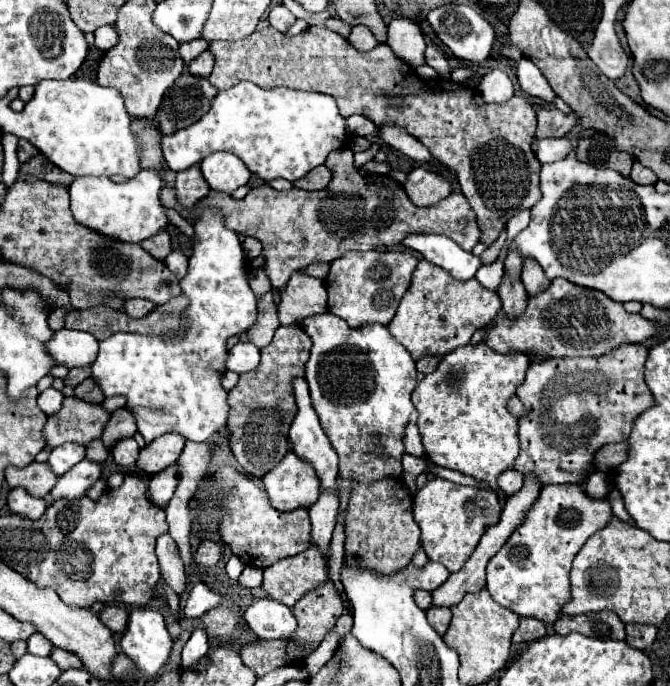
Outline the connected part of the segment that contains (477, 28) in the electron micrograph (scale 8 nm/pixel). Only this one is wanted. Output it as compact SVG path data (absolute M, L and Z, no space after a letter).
M450 2L450 4L438 6L436 10L428 12L426 20L432 26L432 30L436 32L436 36L454 52L456 58L464 58L464 60L472 60L472 62L482 62L488 58L488 54L492 50L492 42L494 42L494 30L492 30L490 22L486 18L482 18L472 6Z

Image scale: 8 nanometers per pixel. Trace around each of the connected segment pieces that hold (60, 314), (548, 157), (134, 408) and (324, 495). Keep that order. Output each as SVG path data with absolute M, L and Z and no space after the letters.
M57 308L52 310L48 316L48 324L52 330L60 330L65 324L66 310Z
M540 138L536 140L536 158L540 162L556 162L562 160L572 150L568 138Z
M204 208L200 218L194 222L192 256L188 260L188 274L180 280L180 288L182 294L188 298L188 308L182 312L180 318L182 328L164 336L116 332L100 342L98 358L92 364L90 376L102 388L104 398L126 398L126 408L136 418L138 432L144 436L146 444L166 432L178 432L186 436L186 440L204 442L214 432L220 432L226 426L228 404L226 390L220 382L226 372L226 342L230 336L246 332L256 322L258 298L256 294L252 294L248 284L248 260L244 256L242 242L234 230L226 228L220 208Z
M336 478L336 486L332 490L322 490L318 502L308 510L312 520L312 542L320 546L324 556L328 556L328 546L332 530L336 526L338 506L340 506L340 478Z

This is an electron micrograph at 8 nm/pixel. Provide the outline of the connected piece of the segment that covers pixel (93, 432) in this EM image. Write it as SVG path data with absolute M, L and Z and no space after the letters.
M66 398L60 412L48 418L44 426L44 440L50 448L62 446L66 442L76 442L88 446L92 440L100 438L110 412L100 404L88 404L78 398Z

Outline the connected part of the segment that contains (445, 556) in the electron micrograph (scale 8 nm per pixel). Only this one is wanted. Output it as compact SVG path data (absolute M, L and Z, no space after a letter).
M432 478L414 496L414 520L422 530L422 548L432 562L444 564L450 572L458 572L478 546L484 530L500 520L500 500L494 490L460 486L442 478Z

